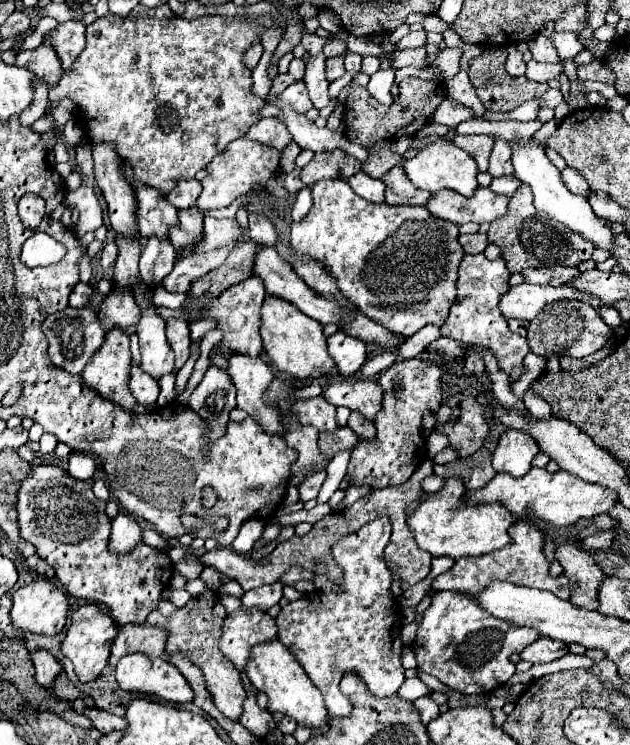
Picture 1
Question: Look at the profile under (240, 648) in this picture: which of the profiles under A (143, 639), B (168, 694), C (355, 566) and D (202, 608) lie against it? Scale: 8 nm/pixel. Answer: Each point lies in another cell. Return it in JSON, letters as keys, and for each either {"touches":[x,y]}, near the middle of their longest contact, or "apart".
{"A":"apart","B":"apart","C":{"touches":[277,628]},"D":{"touches":[221,649]}}

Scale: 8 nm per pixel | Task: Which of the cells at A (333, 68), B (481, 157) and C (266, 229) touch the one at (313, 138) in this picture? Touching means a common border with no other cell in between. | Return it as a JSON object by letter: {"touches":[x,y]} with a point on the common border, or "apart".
{"A":"apart","B":"apart","C":"apart"}

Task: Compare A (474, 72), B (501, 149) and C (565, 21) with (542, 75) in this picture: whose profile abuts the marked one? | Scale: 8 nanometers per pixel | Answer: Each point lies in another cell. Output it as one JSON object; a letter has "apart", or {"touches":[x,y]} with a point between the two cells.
{"A":{"touches":[530,79]},"B":"apart","C":"apart"}

